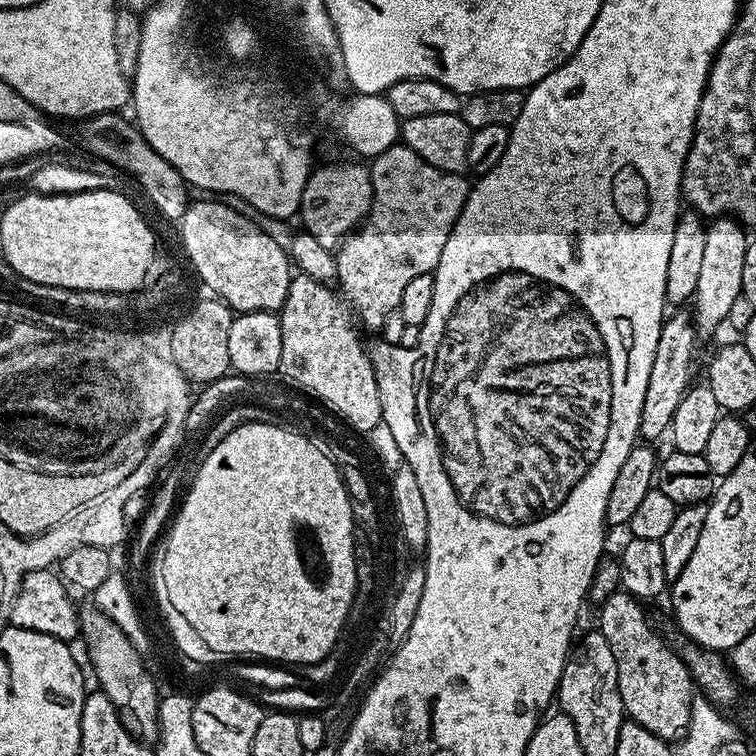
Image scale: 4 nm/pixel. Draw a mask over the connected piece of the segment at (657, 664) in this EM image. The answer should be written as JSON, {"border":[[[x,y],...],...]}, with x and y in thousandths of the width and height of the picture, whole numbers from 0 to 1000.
{"border":[[[817,780],[807,786],[798,799],[792,800],[794,825],[791,833],[796,844],[807,854],[807,865],[812,865],[812,876],[817,881],[817,913],[823,918],[825,940],[829,951],[844,960],[854,960],[860,971],[870,971],[870,976],[885,981],[898,980],[905,972],[913,955],[913,939],[918,925],[918,906],[915,893],[902,876],[898,861],[888,857],[870,837],[862,832],[857,815],[852,811],[853,800],[835,788],[831,783]]]}

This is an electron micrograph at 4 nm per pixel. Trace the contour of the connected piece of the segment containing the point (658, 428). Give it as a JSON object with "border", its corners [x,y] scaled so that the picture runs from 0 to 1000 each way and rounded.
{"border":[[[894,410],[878,425],[873,437],[870,463],[865,468],[865,484],[860,484],[860,505],[854,505],[854,526],[849,526],[849,550],[847,553],[847,577],[853,583],[868,585],[873,575],[882,573],[889,563],[892,542],[902,532],[915,503],[915,475],[921,471],[923,440],[909,411]]]}

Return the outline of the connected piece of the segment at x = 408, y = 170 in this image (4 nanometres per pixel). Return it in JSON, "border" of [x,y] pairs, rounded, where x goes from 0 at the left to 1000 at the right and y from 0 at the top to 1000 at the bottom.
{"border":[[[529,188],[520,190],[519,196],[511,198],[504,206],[496,208],[491,213],[489,226],[492,230],[492,276],[487,279],[481,295],[470,307],[463,307],[455,313],[454,323],[443,329],[442,337],[444,341],[444,370],[447,377],[450,376],[451,384],[455,385],[456,394],[466,401],[468,411],[476,413],[484,433],[503,437],[511,418],[517,411],[528,409],[532,399],[532,389],[536,386],[538,376],[548,368],[553,368],[553,362],[575,361],[579,347],[585,341],[585,325],[590,325],[590,315],[595,315],[598,302],[606,294],[606,288],[614,276],[614,270],[619,266],[622,243],[620,239],[614,239],[615,234],[612,231],[601,228],[586,228],[574,220],[569,220],[569,214],[558,214],[558,209],[553,209],[553,204],[548,204],[548,198],[534,194],[533,189]]]}

